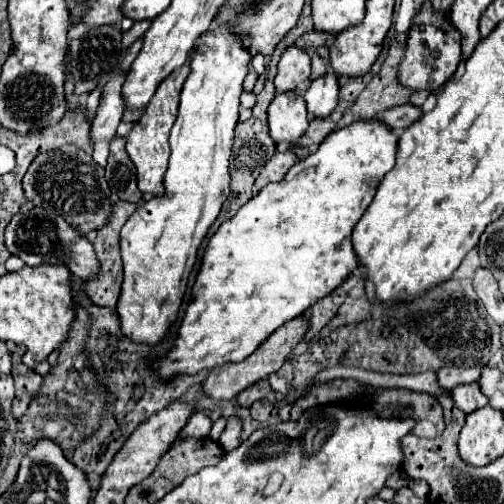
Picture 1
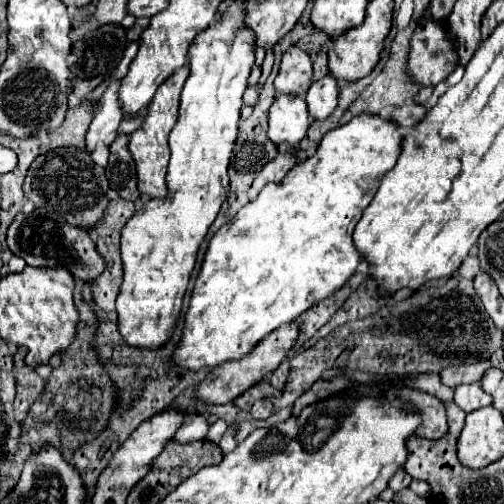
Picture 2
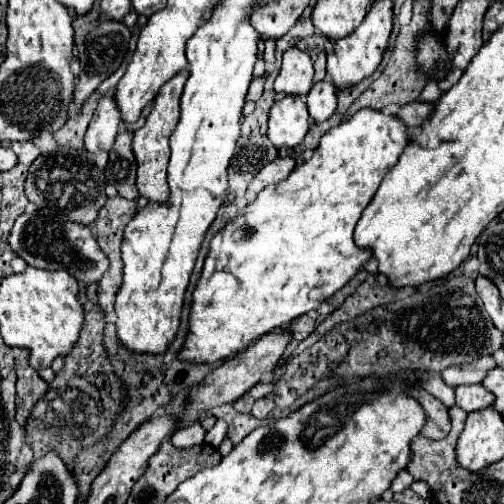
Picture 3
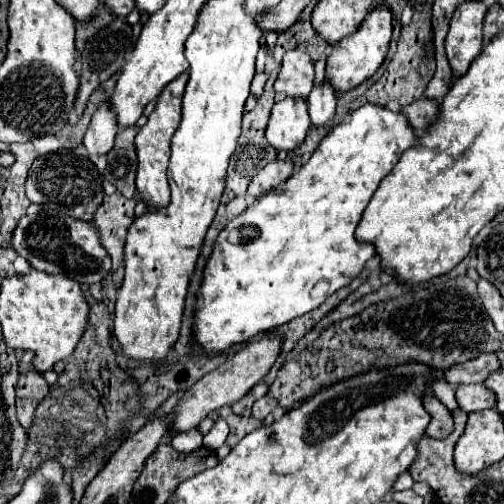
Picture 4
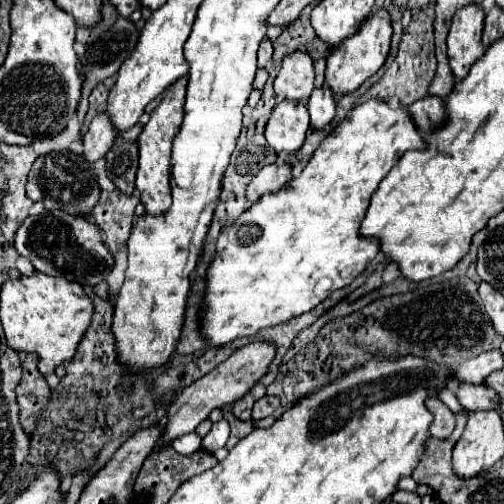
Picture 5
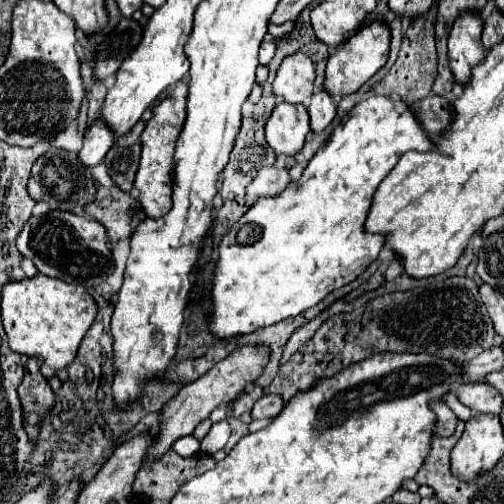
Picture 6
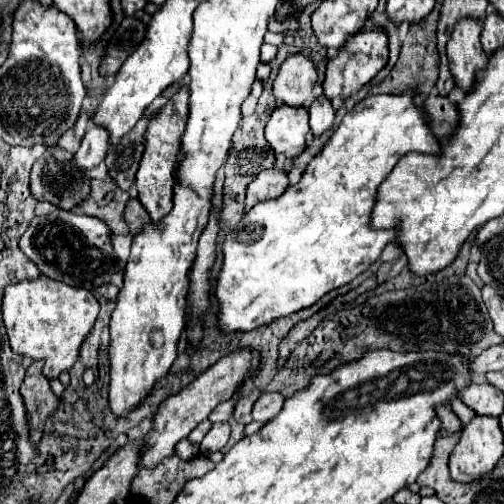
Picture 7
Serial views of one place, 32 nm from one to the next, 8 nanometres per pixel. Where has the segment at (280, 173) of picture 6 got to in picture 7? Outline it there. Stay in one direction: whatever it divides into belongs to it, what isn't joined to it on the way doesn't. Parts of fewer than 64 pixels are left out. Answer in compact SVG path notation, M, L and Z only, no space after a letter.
M280 168L262 170L246 190L246 210L258 204L260 200L270 200L270 198L280 196L284 188L288 188L286 170L280 170Z

